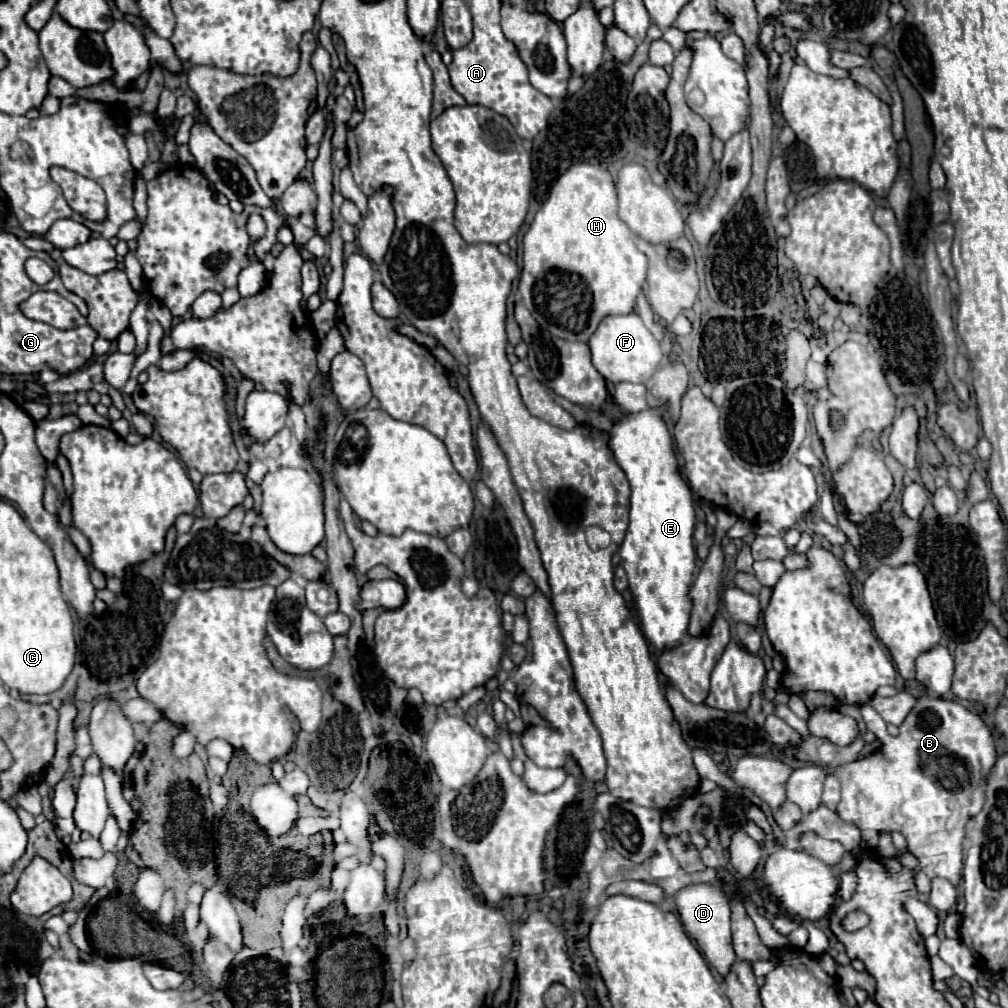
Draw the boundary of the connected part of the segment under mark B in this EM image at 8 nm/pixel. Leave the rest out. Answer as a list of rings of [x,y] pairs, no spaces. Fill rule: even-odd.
[[[920,696],[916,700],[912,712],[900,724],[898,736],[886,732],[886,722],[868,704],[862,706],[862,720],[866,728],[882,740],[882,746],[864,760],[834,768],[842,784],[842,798],[836,808],[838,816],[844,822],[856,824],[860,830],[902,832],[908,840],[908,852],[920,860],[920,868],[928,878],[942,876],[958,886],[962,878],[962,840],[966,836],[966,822],[982,810],[986,778],[998,758],[990,728],[978,714],[972,714],[962,704],[932,696]]]

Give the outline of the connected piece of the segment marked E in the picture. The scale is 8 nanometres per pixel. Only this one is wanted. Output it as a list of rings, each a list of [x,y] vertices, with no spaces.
[[[666,406],[662,408],[648,408],[638,414],[628,414],[620,422],[616,422],[610,430],[610,448],[614,450],[616,462],[626,472],[632,496],[630,496],[630,526],[626,532],[626,538],[618,550],[622,558],[622,566],[628,574],[630,592],[634,596],[634,604],[638,608],[640,626],[646,636],[646,640],[658,648],[658,650],[672,650],[680,644],[680,640],[688,632],[690,612],[692,612],[692,600],[690,600],[690,586],[693,582],[693,574],[696,562],[696,548],[694,546],[694,499],[688,484],[678,472],[676,456],[672,450],[672,438],[668,432],[666,422],[662,420],[662,414],[666,412]]]

